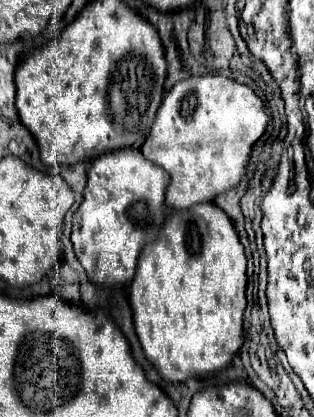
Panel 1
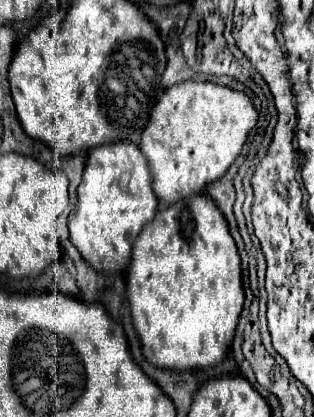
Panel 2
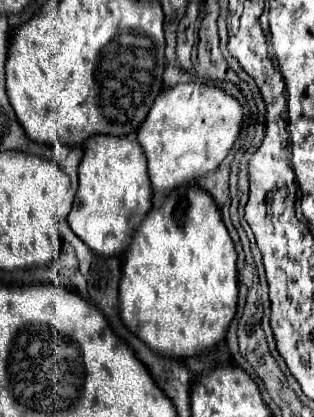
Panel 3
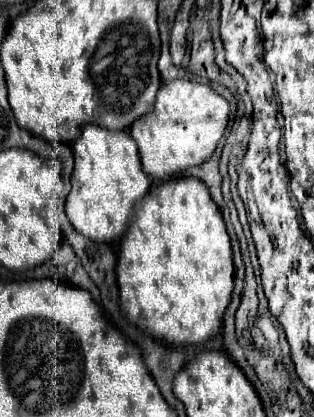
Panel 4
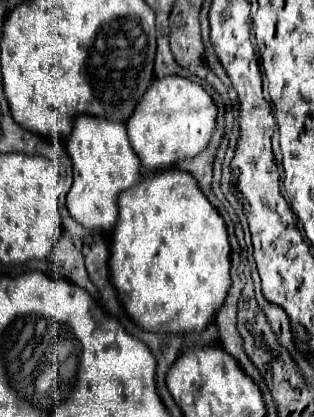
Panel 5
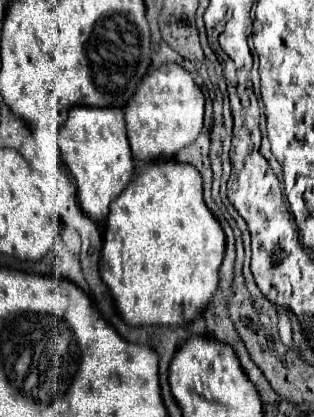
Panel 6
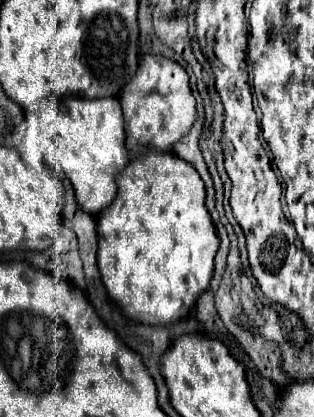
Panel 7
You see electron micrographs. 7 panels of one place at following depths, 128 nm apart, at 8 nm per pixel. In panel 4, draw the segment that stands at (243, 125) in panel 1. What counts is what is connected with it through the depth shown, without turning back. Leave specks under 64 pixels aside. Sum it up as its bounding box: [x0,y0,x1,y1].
[130,80,228,180]

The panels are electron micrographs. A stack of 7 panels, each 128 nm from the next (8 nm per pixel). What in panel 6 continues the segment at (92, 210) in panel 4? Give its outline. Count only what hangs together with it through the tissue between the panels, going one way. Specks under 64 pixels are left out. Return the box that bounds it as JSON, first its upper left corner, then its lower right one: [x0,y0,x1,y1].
[58,106,134,220]

